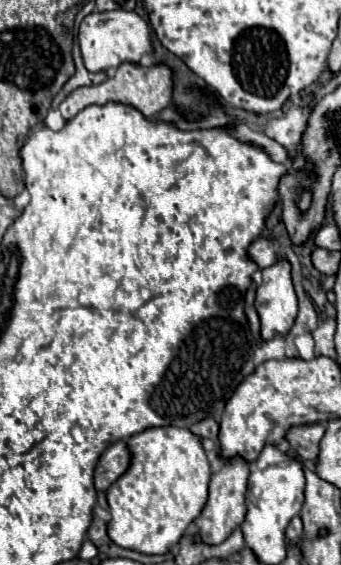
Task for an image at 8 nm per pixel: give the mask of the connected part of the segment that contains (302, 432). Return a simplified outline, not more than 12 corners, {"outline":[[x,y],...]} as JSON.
{"outline":[[298,425],[286,441],[304,463],[318,463],[324,427]]}

